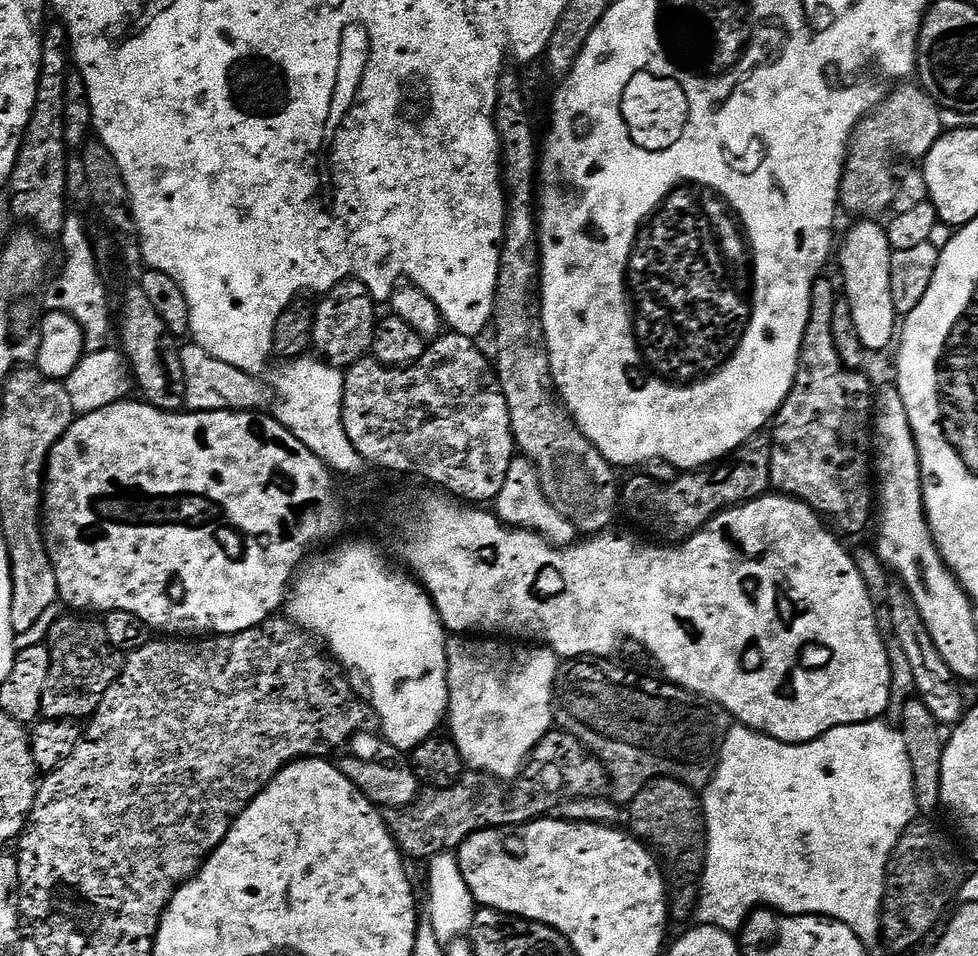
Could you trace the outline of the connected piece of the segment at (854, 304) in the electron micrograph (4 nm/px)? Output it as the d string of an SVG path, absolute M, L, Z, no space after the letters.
M860 218L856 225L848 232L844 245L839 245L840 268L844 271L844 288L848 291L848 304L850 310L896 310L894 306L894 294L892 293L892 254L893 246L888 237L888 229L883 223L872 218Z

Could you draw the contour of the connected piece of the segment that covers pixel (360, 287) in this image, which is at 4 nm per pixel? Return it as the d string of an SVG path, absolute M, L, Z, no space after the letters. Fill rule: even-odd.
M355 278L345 280L321 300L324 301L315 305L316 321L314 322L314 338L312 339L315 351L329 364L335 365L341 370L347 370L372 352L378 323L377 301L367 284Z

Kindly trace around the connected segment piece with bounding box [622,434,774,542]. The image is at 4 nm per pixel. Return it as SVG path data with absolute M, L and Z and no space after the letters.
M761 434L752 437L744 443L743 448L727 457L726 462L717 463L715 466L705 466L699 470L688 470L677 480L669 484L663 484L660 480L651 480L648 476L636 476L628 485L623 485L622 500L628 508L653 532L656 537L664 542L683 542L691 538L696 532L701 532L718 513L725 508L736 508L739 504L745 504L748 500L756 500L759 496L769 491L772 483L772 445L773 437Z

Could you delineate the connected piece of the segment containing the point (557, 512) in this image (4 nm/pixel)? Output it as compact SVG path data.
M517 454L506 474L506 483L495 498L494 511L505 524L511 524L513 528L528 528L532 532L539 532L552 544L563 546L573 543L577 539L577 521L568 516L559 503L545 492L541 473L536 461L523 454Z

